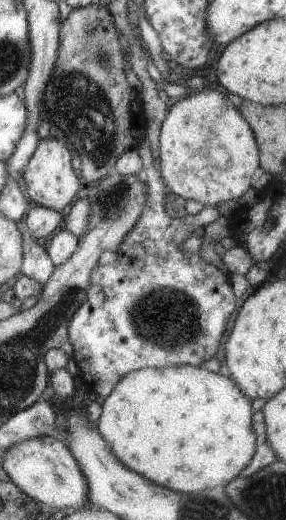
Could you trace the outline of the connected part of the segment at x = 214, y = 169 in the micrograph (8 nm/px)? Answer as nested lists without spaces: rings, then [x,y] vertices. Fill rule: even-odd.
[[[214,89],[195,91],[172,104],[160,124],[158,164],[168,190],[203,206],[239,198],[259,172],[253,131],[229,100]]]

